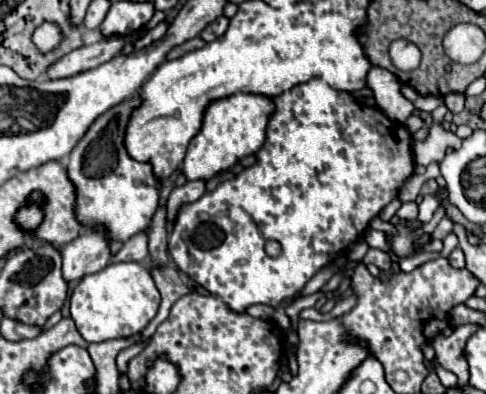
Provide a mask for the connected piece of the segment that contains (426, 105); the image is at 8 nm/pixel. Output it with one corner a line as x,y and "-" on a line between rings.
435,95
419,96
419,98
414,102
415,109
426,112
432,112
436,107
443,104
443,97

